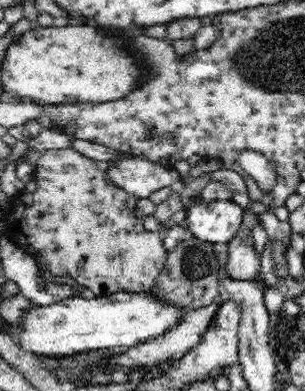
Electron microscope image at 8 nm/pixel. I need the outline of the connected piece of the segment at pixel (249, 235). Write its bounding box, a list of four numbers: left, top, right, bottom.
[226,227,260,281]

